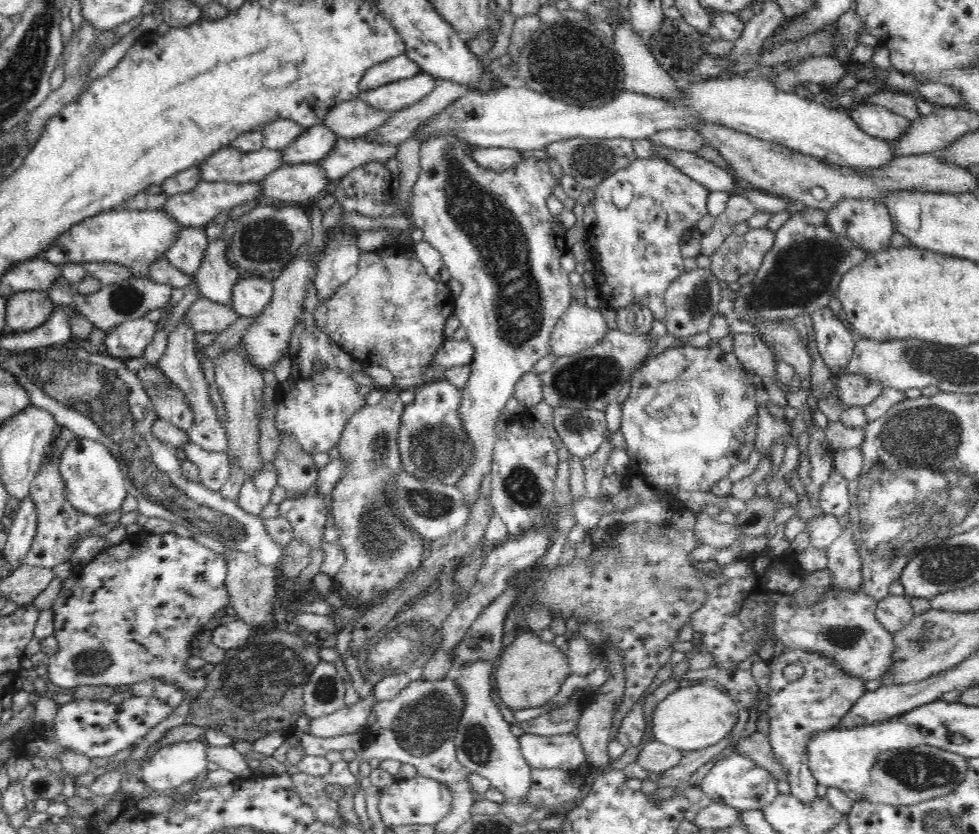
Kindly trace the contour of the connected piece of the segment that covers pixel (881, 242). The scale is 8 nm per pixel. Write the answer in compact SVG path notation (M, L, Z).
M852 198L852 200L838 202L834 208L828 210L825 224L834 236L842 236L862 246L867 251L867 258L874 256L876 252L884 252L890 248L892 235L896 233L888 207L883 202L874 199Z

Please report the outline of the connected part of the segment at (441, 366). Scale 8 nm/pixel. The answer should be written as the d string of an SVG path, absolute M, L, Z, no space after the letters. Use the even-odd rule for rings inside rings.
M446 338L434 355L428 368L434 368L437 372L444 373L454 366L470 365L474 359L474 347L468 339Z

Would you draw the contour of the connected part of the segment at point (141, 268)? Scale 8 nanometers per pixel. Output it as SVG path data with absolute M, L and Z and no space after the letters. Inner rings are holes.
M117 208L88 217L82 220L80 224L74 224L68 232L62 232L62 236L58 236L58 240L52 243L50 248L46 248L42 258L58 266L64 266L68 263L84 264L91 261L120 264L122 267L130 268L133 271L133 278L149 277L150 266L158 258L166 257L166 252L174 246L174 243L178 240L178 232L182 229L183 227L178 225L178 222L170 219L163 208L154 210Z

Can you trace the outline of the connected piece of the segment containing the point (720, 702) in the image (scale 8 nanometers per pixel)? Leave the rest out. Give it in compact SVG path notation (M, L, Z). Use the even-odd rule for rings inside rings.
M709 682L681 685L654 710L653 734L656 741L682 752L710 748L732 733L738 723L739 712L739 706L728 693L716 689Z

